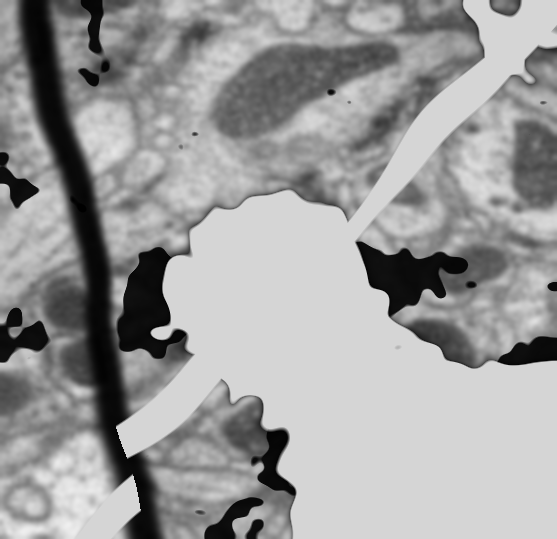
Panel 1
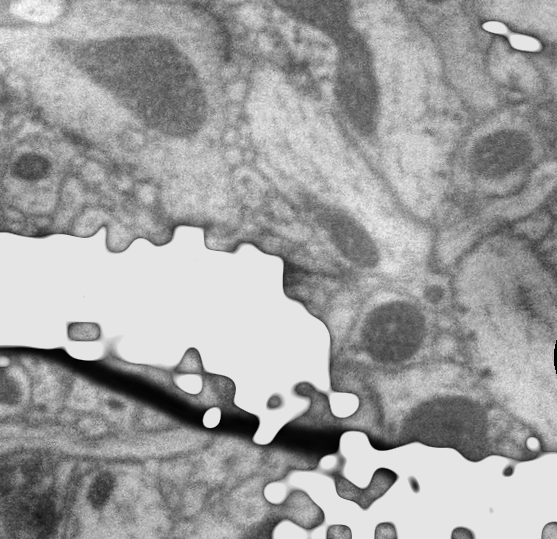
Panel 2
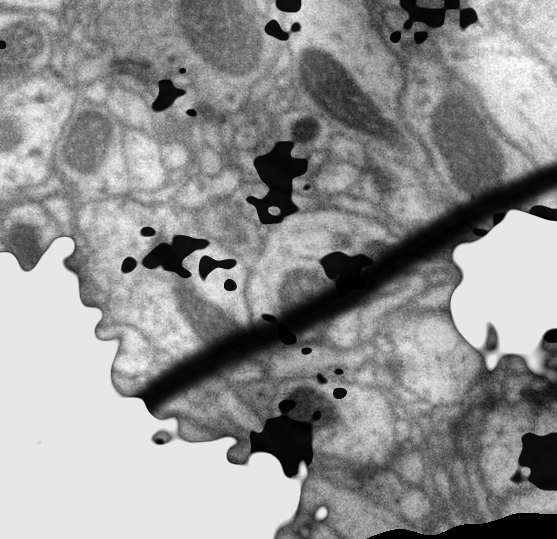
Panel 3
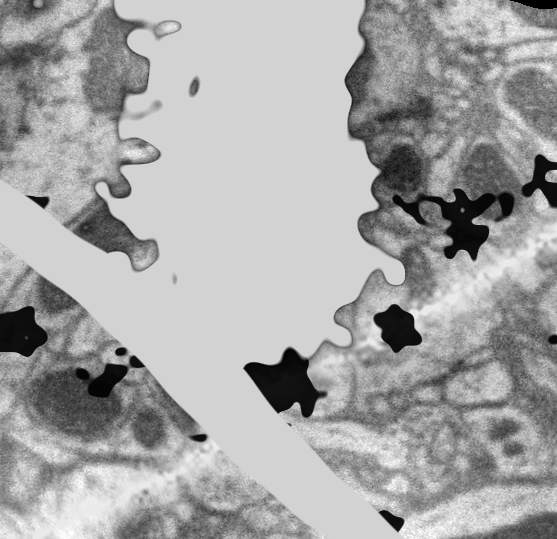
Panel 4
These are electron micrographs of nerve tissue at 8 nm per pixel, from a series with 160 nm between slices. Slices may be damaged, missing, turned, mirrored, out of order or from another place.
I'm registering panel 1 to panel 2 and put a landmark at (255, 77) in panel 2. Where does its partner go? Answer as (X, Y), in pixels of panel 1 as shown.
(157, 73)

